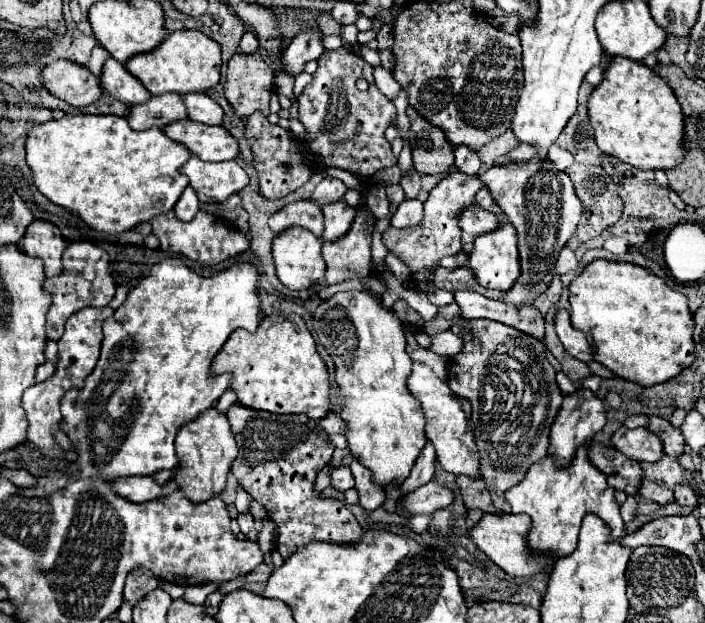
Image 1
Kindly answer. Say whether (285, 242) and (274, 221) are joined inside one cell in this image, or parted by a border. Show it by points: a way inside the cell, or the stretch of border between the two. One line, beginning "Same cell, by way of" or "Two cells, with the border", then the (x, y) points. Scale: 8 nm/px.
Two cells, with the border (276, 235), (297, 225), (302, 226), (307, 230), (310, 230), (311, 232), (313, 232), (315, 236), (321, 238)

